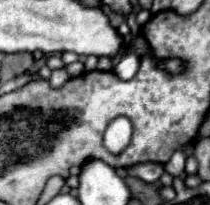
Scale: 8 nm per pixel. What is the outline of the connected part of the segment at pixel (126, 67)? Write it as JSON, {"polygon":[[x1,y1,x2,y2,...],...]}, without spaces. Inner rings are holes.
{"polygon":[[130,43,130,45,126,47,126,51,122,53,120,61,116,63,116,67,114,67,114,73,116,73,120,79,128,81,128,79,132,79,132,77,136,75,136,71,138,71,138,65,140,65,140,59,136,57,134,43]]}

